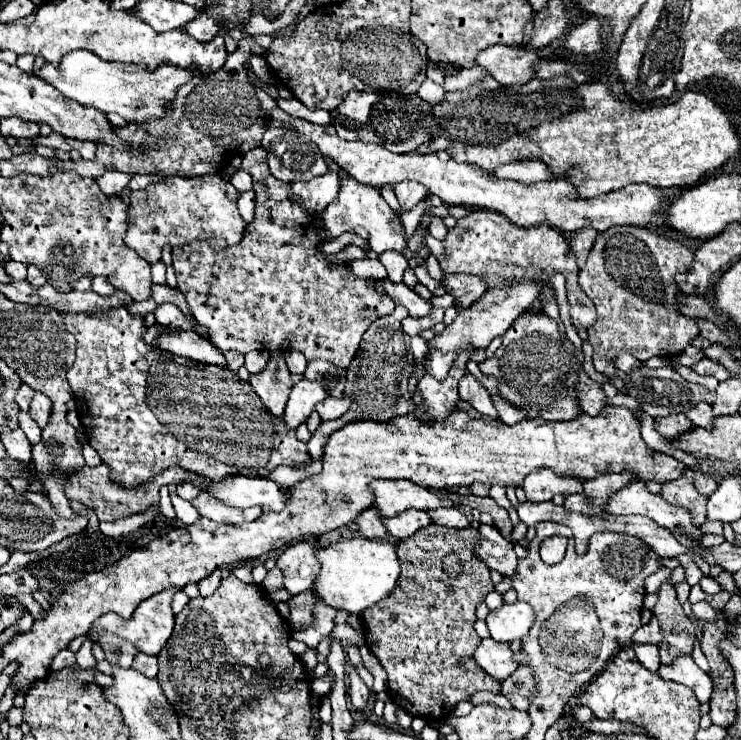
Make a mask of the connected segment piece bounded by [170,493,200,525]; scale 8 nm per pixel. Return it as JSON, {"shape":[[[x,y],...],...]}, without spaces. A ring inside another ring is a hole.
{"shape":[[[171,493],[170,499],[176,511],[177,518],[185,525],[191,525],[200,518],[197,510],[190,504],[190,502],[183,500],[176,493]]]}

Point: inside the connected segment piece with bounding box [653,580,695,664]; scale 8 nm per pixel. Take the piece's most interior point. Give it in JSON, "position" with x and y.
{"position":[676,628]}

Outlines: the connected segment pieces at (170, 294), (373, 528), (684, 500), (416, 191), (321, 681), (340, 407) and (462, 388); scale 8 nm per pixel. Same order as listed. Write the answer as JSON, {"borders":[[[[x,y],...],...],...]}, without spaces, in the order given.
{"borders":[[[[153,284],[153,288],[151,288],[151,298],[153,298],[157,304],[171,302],[171,304],[179,306],[179,308],[181,308],[181,312],[185,313],[188,318],[194,320],[185,296],[183,296],[183,294],[181,294],[177,288],[171,288],[171,286],[167,286],[167,284],[165,284],[165,286]]],[[[367,508],[365,512],[361,512],[355,522],[359,526],[361,536],[365,538],[385,538],[387,536],[383,516],[375,508]]],[[[687,467],[681,478],[663,484],[661,496],[671,504],[685,506],[693,514],[693,522],[697,522],[697,526],[703,524],[703,520],[707,518],[707,510],[705,510],[707,498],[699,494],[697,488],[693,486],[693,472]]],[[[399,182],[395,186],[395,194],[399,198],[401,208],[403,210],[409,210],[409,208],[417,206],[427,196],[427,190],[419,182]]],[[[327,672],[323,678],[315,678],[311,682],[311,692],[315,696],[327,696],[331,692],[331,688],[333,688],[333,674],[331,672]]],[[[329,396],[323,402],[319,402],[315,406],[315,410],[319,412],[321,420],[337,420],[349,410],[349,406],[351,406],[351,400],[347,396],[343,396],[343,398],[331,398]]],[[[465,372],[461,382],[459,382],[459,396],[469,402],[477,412],[481,412],[483,416],[491,416],[497,418],[497,410],[493,406],[493,400],[487,392],[487,388],[481,384],[479,378],[475,378],[471,372]]]]}

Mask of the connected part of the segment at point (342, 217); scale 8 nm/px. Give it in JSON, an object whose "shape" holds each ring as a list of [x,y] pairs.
{"shape":[[[343,178],[339,196],[317,216],[317,222],[321,222],[321,228],[327,232],[329,238],[337,238],[343,232],[349,232],[355,228],[365,228],[369,232],[369,244],[371,244],[373,252],[377,252],[377,254],[383,254],[387,250],[405,252],[407,234],[405,234],[403,226],[395,226],[395,218],[397,218],[397,214],[381,198],[377,188],[359,184],[353,178]]]}

